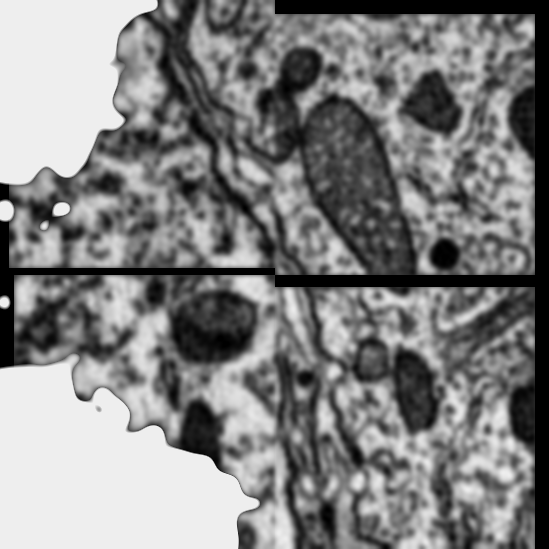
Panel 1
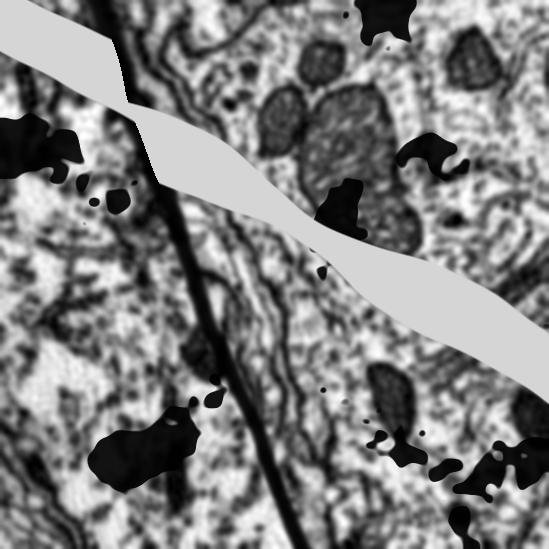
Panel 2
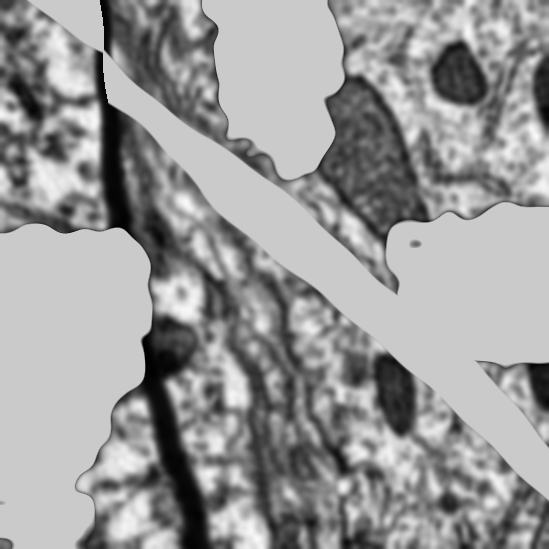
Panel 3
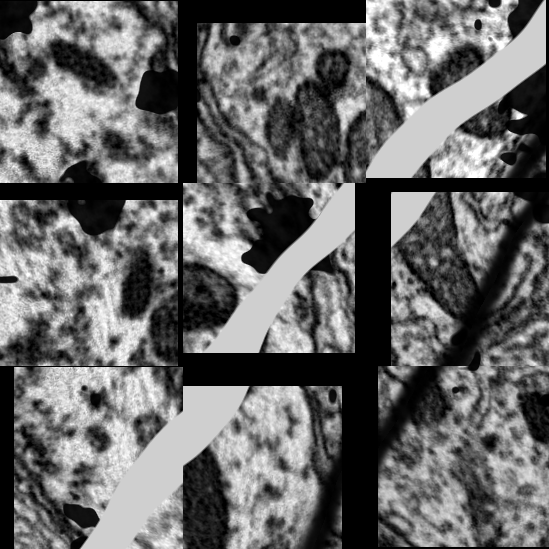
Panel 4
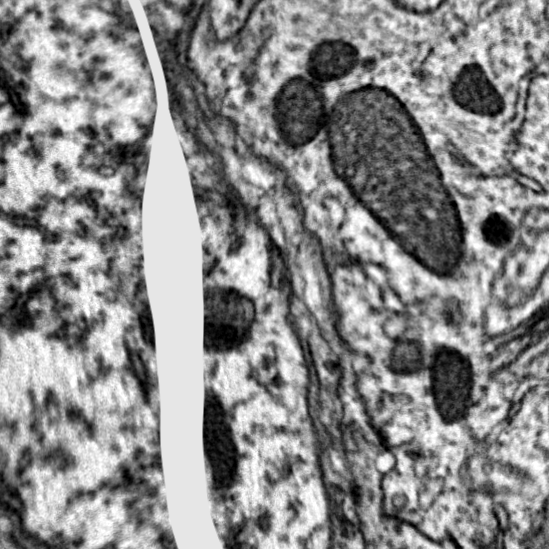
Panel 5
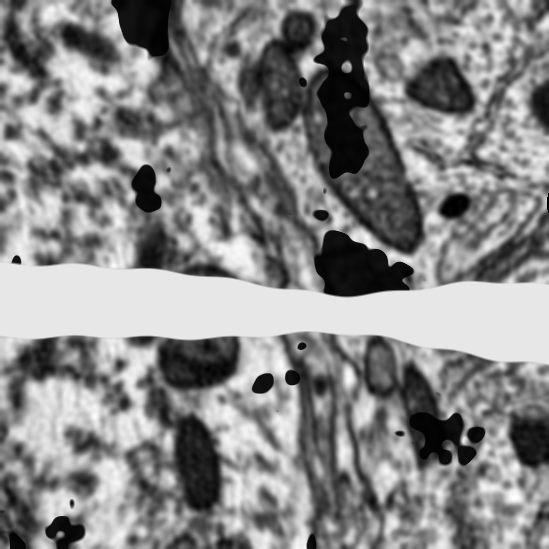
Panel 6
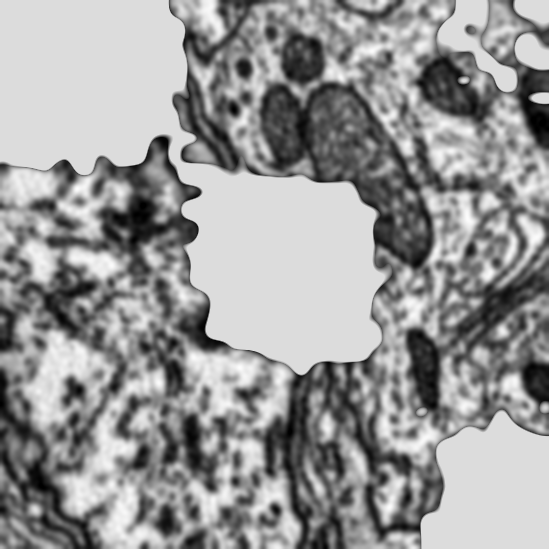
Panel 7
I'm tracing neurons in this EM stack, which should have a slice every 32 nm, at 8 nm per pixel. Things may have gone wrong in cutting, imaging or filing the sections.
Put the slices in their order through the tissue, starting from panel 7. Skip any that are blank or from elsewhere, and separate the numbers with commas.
7, 2, 3, 5, 1, 6, 4

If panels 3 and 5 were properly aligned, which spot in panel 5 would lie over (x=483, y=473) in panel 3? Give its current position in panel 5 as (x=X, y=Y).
(x=526, y=461)

